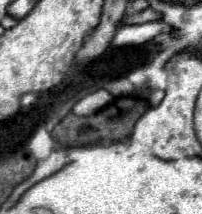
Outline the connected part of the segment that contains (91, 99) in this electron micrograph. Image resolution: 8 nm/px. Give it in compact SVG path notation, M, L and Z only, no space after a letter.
M105 89L96 90L88 96L84 96L74 108L72 112L78 114L78 116L90 116L98 110L102 110L105 106L114 101L114 97Z

